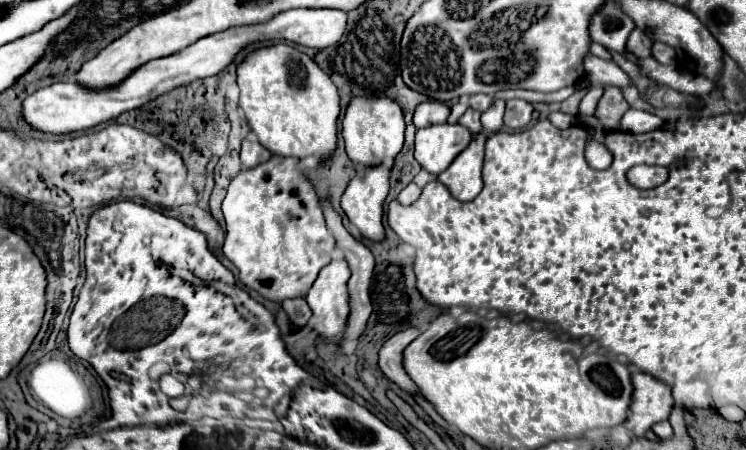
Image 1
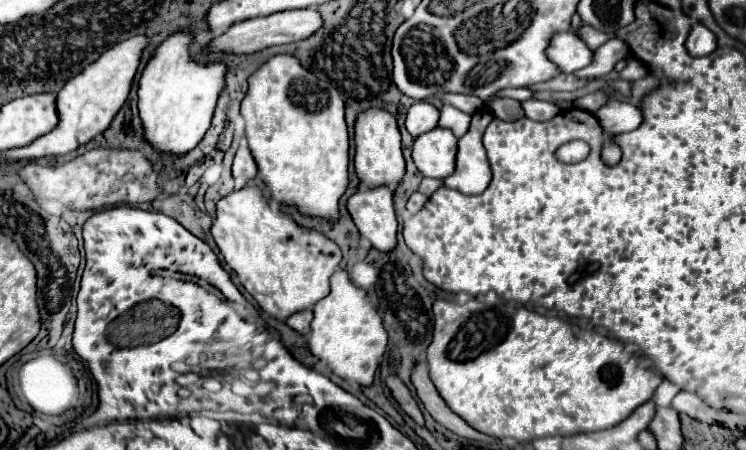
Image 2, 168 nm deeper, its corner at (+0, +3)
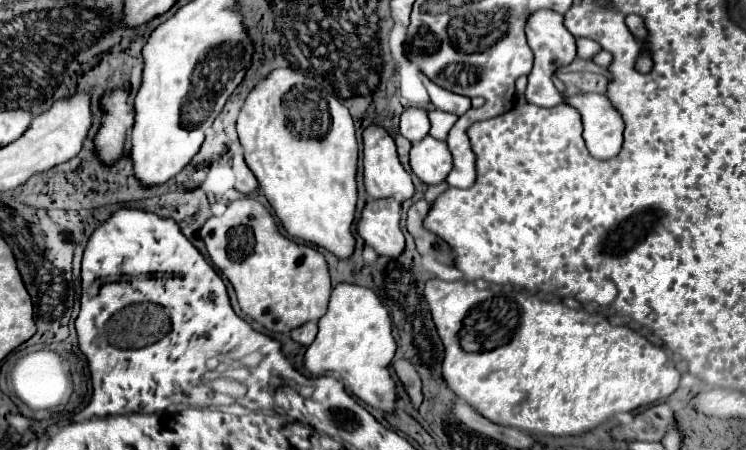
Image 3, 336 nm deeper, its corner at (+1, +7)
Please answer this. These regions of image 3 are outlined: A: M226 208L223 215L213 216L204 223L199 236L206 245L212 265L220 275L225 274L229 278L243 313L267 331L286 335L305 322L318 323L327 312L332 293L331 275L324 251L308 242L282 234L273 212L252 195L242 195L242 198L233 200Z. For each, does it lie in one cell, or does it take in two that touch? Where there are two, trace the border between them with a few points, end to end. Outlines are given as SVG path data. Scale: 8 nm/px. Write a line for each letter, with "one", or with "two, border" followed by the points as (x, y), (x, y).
A: one

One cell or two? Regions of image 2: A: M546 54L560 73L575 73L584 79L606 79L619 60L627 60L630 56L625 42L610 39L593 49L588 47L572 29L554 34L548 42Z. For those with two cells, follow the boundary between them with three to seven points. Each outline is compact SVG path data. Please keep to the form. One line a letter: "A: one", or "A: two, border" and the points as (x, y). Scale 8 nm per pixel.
A: two, border (593, 49), (591, 60), (584, 67), (574, 72)

